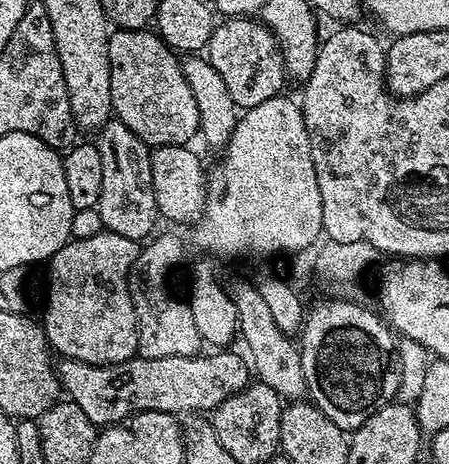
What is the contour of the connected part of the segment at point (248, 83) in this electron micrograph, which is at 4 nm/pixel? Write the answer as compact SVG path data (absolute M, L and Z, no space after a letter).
M228 17L217 22L206 48L207 61L218 71L237 108L247 109L270 101L285 90L284 54L275 35L251 17Z

